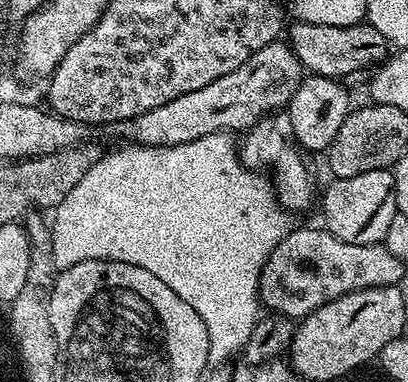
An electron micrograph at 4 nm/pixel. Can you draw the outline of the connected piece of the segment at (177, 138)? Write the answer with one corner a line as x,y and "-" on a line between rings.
276,40
249,56
241,68
233,68
233,72
225,72
225,76
213,80
213,84
205,84
197,92
185,92
185,96
177,96
177,100
169,100
169,104
161,104
161,108
153,108
136,118
116,122
113,130
131,134
130,141
140,146
176,146
216,132
246,132
274,110
282,111
304,77
303,65
294,50
286,41

